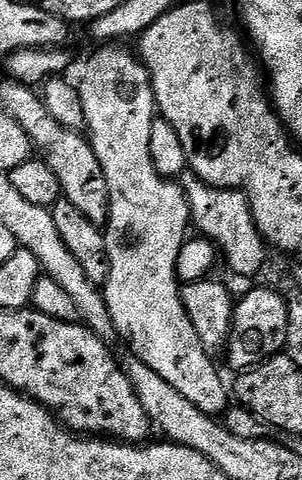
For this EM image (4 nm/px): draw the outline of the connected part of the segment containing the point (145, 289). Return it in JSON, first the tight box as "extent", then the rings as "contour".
{"extent":[79,46,231,418],"contour":[[[125,46],[98,47],[101,49],[86,62],[79,83],[87,139],[95,150],[95,158],[99,158],[99,166],[103,166],[109,195],[109,218],[103,225],[109,273],[103,285],[103,295],[111,314],[113,331],[125,339],[126,346],[133,351],[130,353],[151,366],[159,378],[167,378],[187,402],[217,418],[230,407],[231,396],[213,365],[216,364],[214,357],[207,354],[203,342],[199,342],[199,334],[195,334],[195,326],[191,326],[191,318],[187,318],[177,278],[179,250],[187,239],[185,231],[191,228],[188,200],[180,183],[161,177],[152,165],[151,130],[158,115],[153,83],[140,55],[134,49],[132,52],[121,47]]]}

